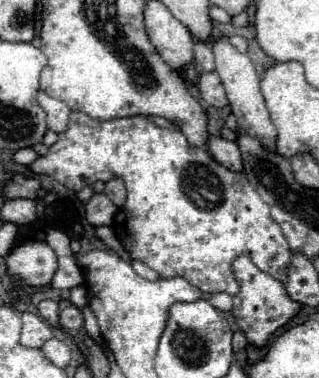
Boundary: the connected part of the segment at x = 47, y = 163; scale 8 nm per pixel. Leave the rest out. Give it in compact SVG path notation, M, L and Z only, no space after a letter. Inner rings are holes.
M74 111L70 115L68 129L60 133L58 141L48 149L48 153L44 157L38 157L30 167L34 173L52 175L58 183L74 191L93 185L96 181L120 177L126 183L128 199L118 209L112 229L132 259L146 263L150 269L158 271L162 279L180 275L206 295L224 291L234 297L238 293L238 283L232 275L230 263L234 257L248 253L252 255L252 261L258 269L266 271L278 281L286 281L290 247L282 235L280 225L272 221L268 205L262 201L256 189L248 185L248 179L242 173L234 173L222 167L204 149L190 147L186 137L176 129L158 127L142 115L96 121L80 111Z

